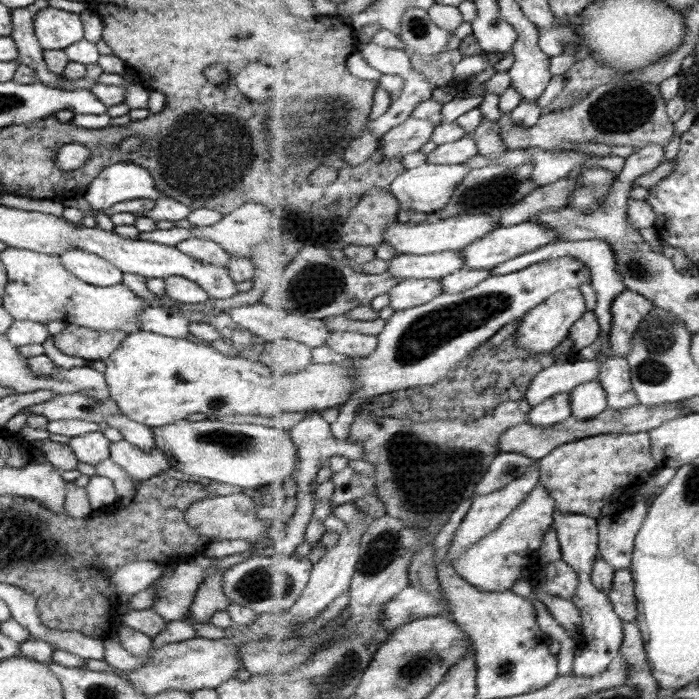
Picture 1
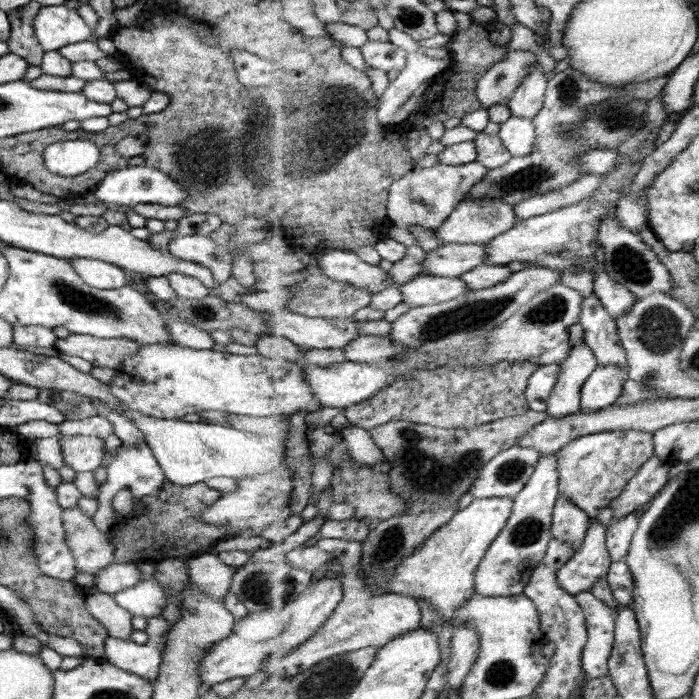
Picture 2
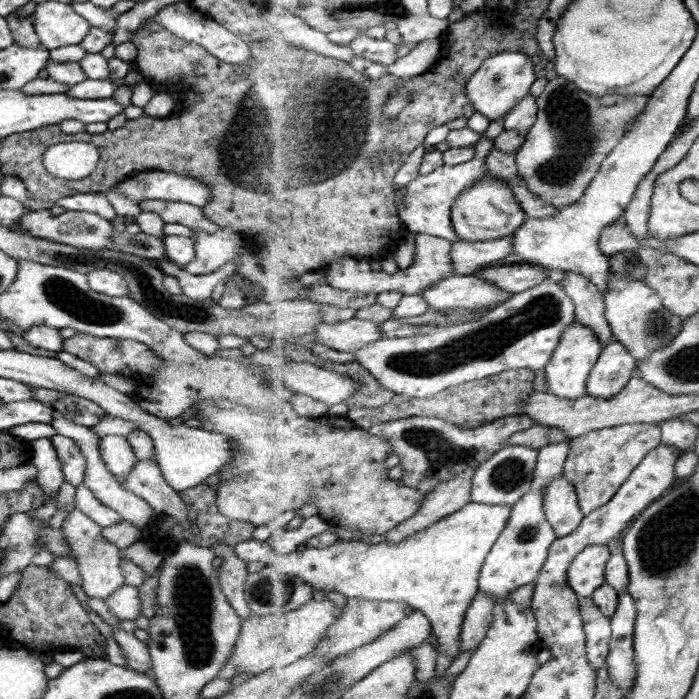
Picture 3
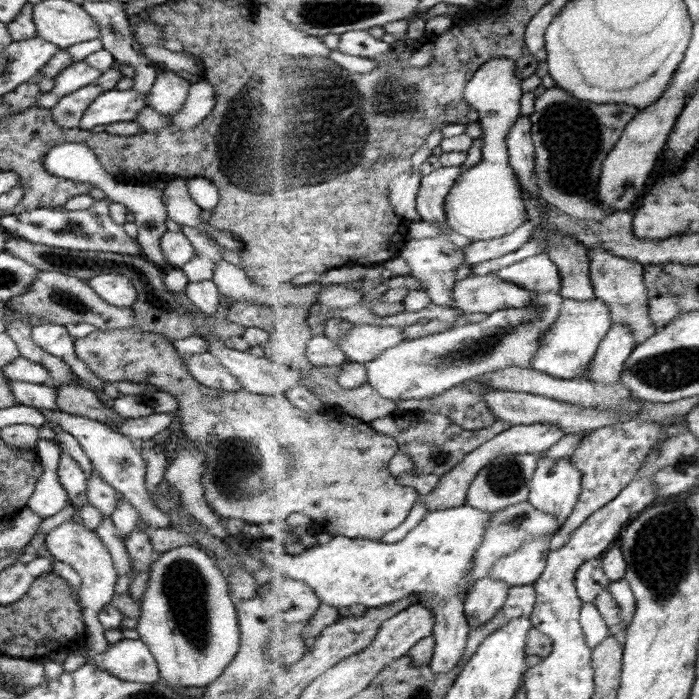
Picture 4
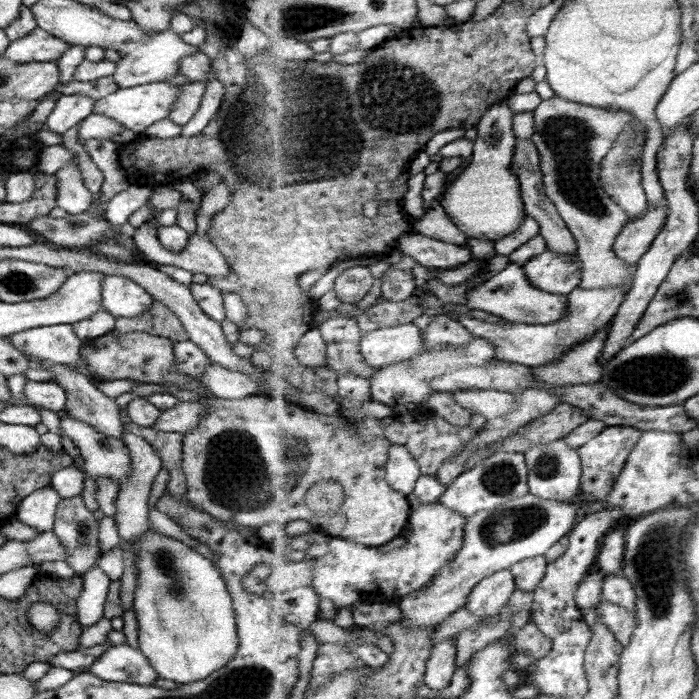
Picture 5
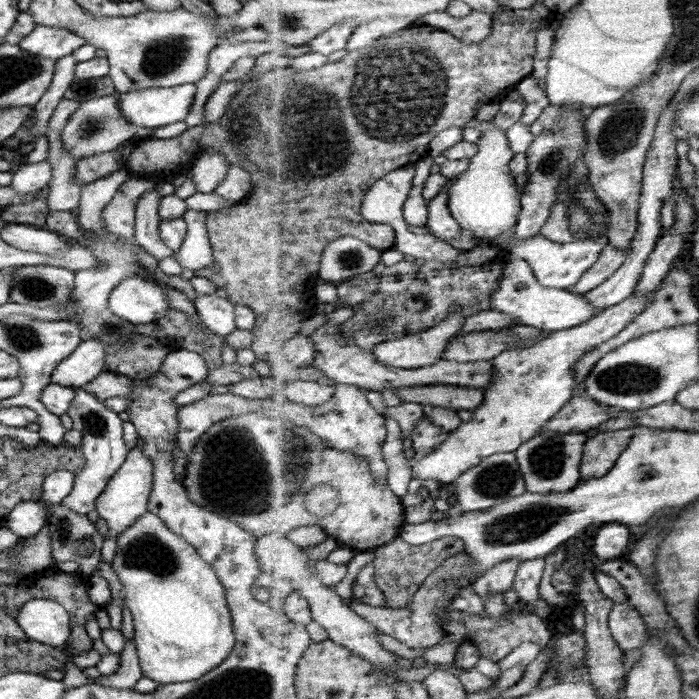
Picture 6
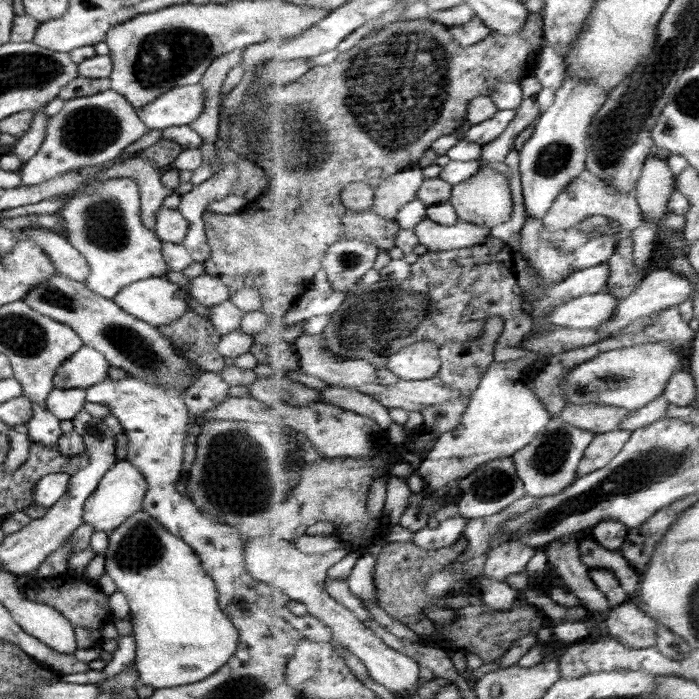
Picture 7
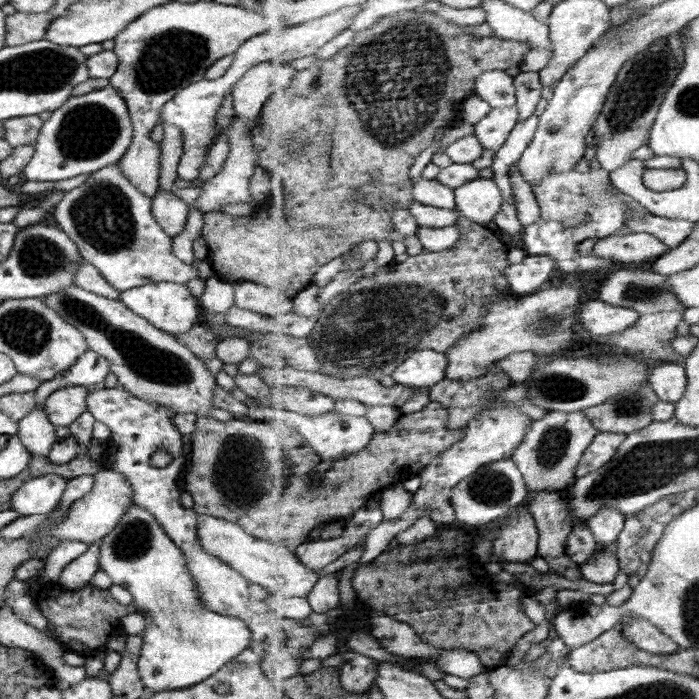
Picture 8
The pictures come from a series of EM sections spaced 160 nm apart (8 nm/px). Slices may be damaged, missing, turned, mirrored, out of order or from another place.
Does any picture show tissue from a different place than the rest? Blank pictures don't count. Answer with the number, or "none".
none

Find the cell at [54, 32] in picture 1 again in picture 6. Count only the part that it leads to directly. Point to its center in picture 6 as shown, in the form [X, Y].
[154, 50]

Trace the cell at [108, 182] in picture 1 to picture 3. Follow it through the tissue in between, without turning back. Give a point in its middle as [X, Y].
[124, 197]

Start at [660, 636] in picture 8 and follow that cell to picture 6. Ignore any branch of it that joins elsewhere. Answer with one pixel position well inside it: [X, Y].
[630, 630]

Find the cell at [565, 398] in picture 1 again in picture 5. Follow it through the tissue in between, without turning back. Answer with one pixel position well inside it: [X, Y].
[534, 345]

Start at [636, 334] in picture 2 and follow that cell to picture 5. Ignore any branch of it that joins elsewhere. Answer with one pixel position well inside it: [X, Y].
[574, 139]

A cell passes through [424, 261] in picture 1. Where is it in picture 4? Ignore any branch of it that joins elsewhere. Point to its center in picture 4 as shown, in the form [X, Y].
[481, 251]

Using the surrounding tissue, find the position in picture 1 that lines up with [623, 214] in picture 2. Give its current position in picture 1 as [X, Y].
[623, 214]

